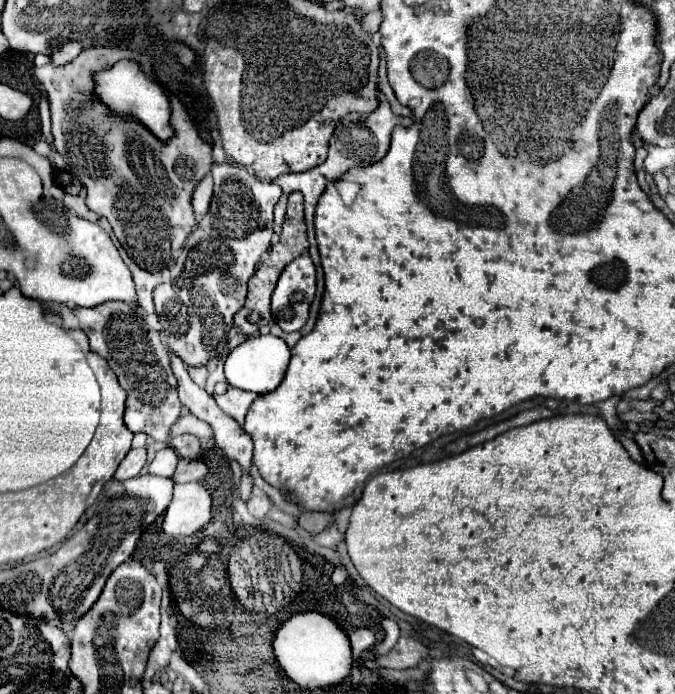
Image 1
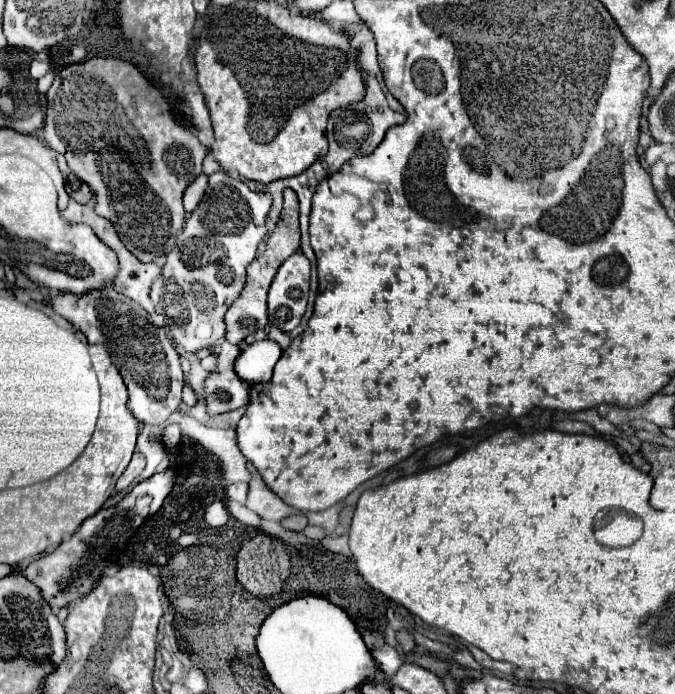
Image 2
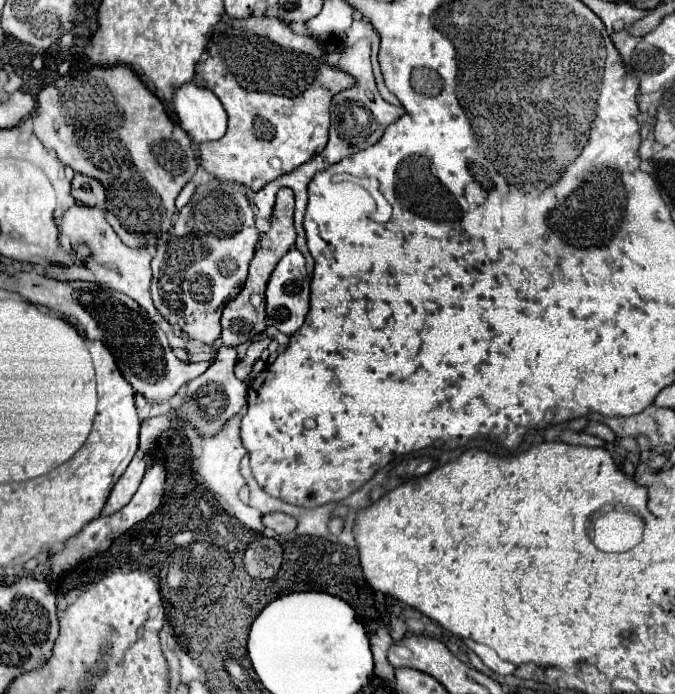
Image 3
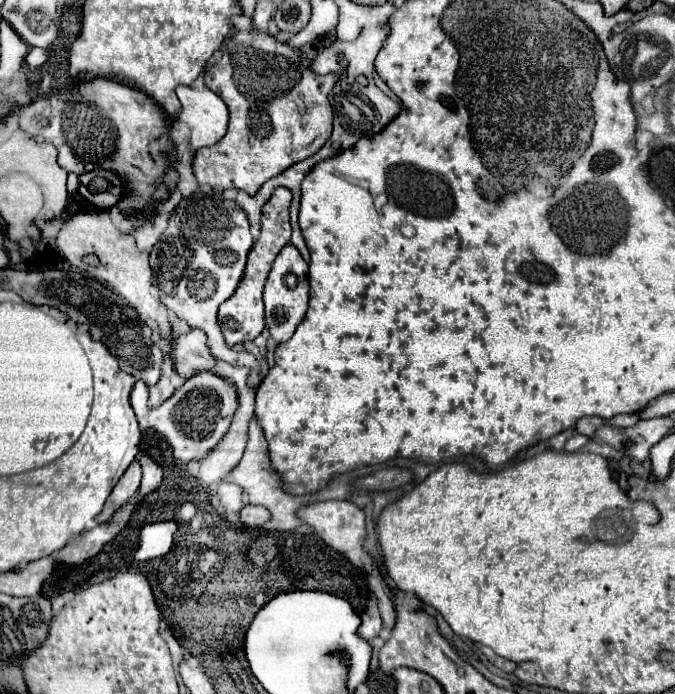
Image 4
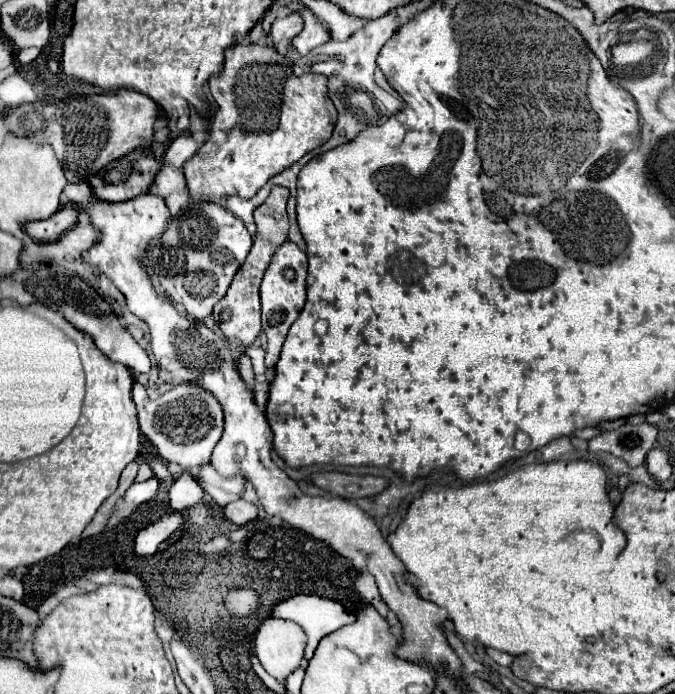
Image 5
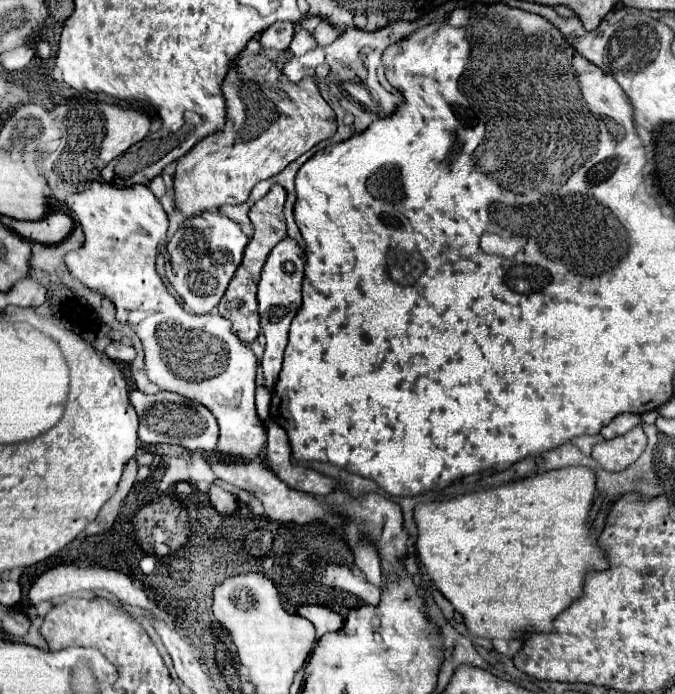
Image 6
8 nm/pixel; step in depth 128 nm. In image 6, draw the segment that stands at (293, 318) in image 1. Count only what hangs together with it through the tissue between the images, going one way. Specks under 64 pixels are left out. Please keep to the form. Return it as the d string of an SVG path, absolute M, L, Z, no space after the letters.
M284 238L278 242L272 252L268 254L268 260L262 268L262 278L258 282L258 304L260 304L260 324L262 332L266 336L266 348L262 358L262 370L264 370L264 388L268 392L274 390L276 380L280 376L282 368L282 354L288 342L288 330L294 314L298 312L302 304L302 276L304 276L304 250L296 244L292 238Z

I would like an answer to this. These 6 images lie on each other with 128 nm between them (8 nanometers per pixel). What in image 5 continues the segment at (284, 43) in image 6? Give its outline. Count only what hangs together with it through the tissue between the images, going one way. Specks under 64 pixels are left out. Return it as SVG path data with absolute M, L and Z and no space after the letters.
M288 14L284 18L276 18L270 30L272 46L278 46L282 40L292 40L302 30L302 18L298 14Z

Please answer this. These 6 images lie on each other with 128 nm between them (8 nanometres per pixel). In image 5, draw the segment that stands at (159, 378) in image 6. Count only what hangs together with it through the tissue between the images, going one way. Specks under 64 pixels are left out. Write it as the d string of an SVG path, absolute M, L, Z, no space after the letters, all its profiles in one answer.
M86 182L68 184L64 188L64 194L68 196L68 200L72 204L76 204L84 214L90 216L92 226L100 232L100 240L90 250L86 250L82 254L82 262L98 268L104 276L108 276L112 280L112 284L124 294L128 310L148 324L148 328L150 328L150 346L152 346L152 354L156 358L156 364L160 368L160 378L164 382L172 384L172 386L176 386L176 384L196 384L198 388L204 388L204 390L212 392L216 396L216 400L220 402L220 406L224 410L224 434L222 434L220 442L216 444L216 448L212 452L212 458L210 458L210 464L218 470L218 474L226 476L226 478L240 476L240 478L252 482L252 486L256 488L256 494L258 494L260 504L266 510L266 514L278 516L286 524L290 524L290 526L294 526L298 530L304 530L304 532L312 534L318 540L324 540L338 554L348 558L358 572L368 572L368 574L372 574L376 578L376 584L378 584L378 590L380 590L382 598L386 600L388 608L398 614L398 620L402 624L402 642L400 642L400 648L396 650L396 654L400 658L406 658L406 660L412 660L412 662L428 662L432 666L438 666L442 662L442 664L448 664L454 674L458 674L460 672L460 660L454 654L454 650L448 646L446 636L442 634L442 628L440 628L442 620L448 618L448 612L444 612L444 608L440 608L438 604L432 604L430 600L424 600L424 598L418 596L416 588L408 584L408 574L406 574L404 564L396 558L396 554L392 552L388 542L382 538L382 534L380 534L378 526L374 524L374 520L366 512L362 512L362 508L356 502L344 500L344 498L338 498L338 496L310 496L298 486L298 482L294 482L284 470L280 470L272 462L270 452L272 452L274 436L272 436L270 424L268 424L264 412L256 406L252 392L248 390L246 382L240 376L240 370L238 370L238 358L240 356L230 346L230 340L224 338L220 334L220 330L208 328L206 324L198 326L190 318L182 316L174 308L174 304L170 300L164 300L156 292L156 288L152 286L148 268L144 264L144 256L146 256L152 240L156 240L156 238L160 238L164 234L166 224L170 220L170 212L168 212L168 208L164 204L164 198L154 196L150 192L144 192L144 194L140 194L140 196L128 200L128 202L106 202L106 200L100 200L100 198L92 196L92 188Z

